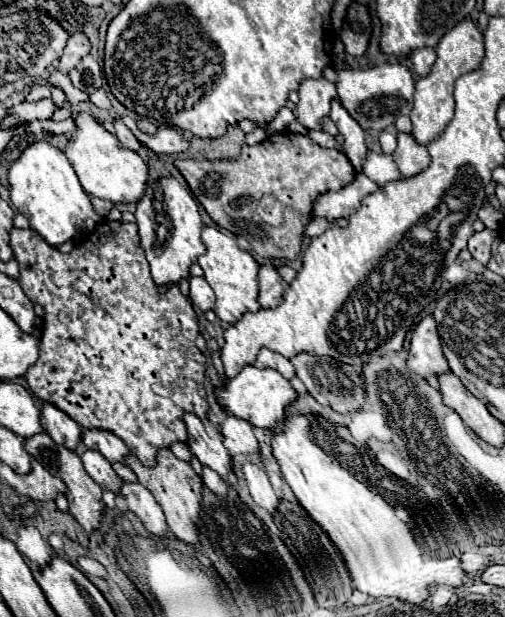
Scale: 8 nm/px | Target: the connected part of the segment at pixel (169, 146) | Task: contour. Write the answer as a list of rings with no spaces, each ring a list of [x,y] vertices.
[[[163,126],[155,136],[147,136],[143,132],[137,132],[137,138],[147,144],[147,148],[155,154],[181,154],[189,148],[189,142],[181,136],[179,130]]]

